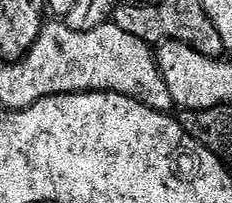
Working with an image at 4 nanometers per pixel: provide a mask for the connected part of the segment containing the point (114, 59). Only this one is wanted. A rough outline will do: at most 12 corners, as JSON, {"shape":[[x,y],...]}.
{"shape":[[107,23],[67,32],[46,65],[49,32],[26,73],[49,92],[119,93],[161,113],[175,108],[142,37]]}

